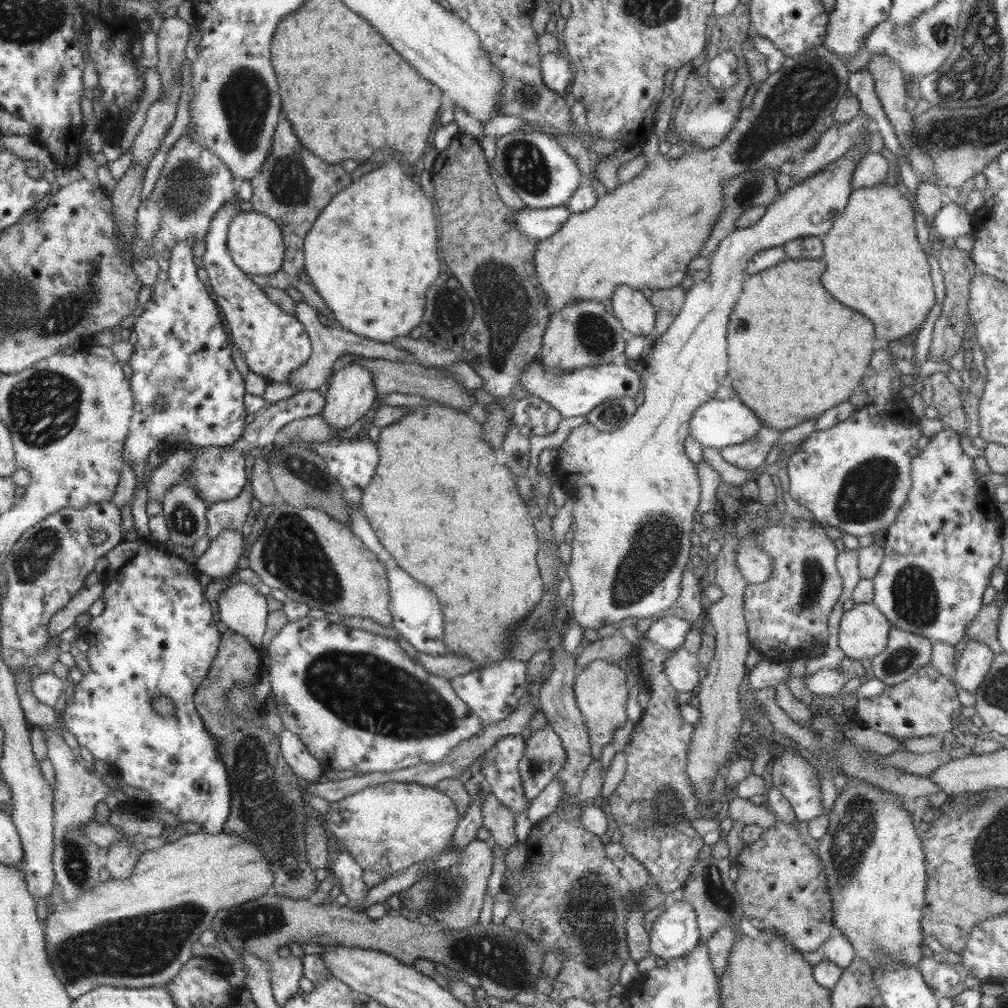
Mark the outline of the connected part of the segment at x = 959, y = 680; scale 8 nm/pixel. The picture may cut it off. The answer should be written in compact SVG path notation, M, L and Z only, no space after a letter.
M966 639L959 648L953 680L968 692L975 693L994 662L995 655L987 644Z

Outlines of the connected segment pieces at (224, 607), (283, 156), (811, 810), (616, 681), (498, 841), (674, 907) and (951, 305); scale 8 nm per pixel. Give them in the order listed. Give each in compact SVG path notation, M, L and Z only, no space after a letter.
M245 581L236 582L232 586L225 587L218 598L220 612L216 615L217 620L223 622L229 630L247 638L256 649L263 651L263 639L267 628L269 606L267 598Z
M280 118L272 151L267 154L260 174L252 178L253 195L251 198L252 211L275 219L284 238L284 260L281 269L292 278L304 280L304 240L306 233L312 228L313 222L318 218L323 208L332 200L332 196L346 188L352 180L350 174L344 172L338 164L328 164L312 152L306 150L302 154L302 144L298 142L292 126L286 118Z
M787 749L772 768L772 784L788 799L799 822L823 814L818 768L810 765L806 757Z
M596 660L581 668L575 677L573 691L581 715L588 728L591 755L600 760L602 748L613 742L615 731L629 722L626 715L626 699L629 688L626 685L627 672L612 663Z
M488 793L483 798L481 809L483 826L490 830L492 843L498 845L503 850L504 858L507 850L513 844L524 844L524 841L517 839L515 833L515 813L508 810L492 793Z
M685 900L669 901L666 904L666 910L656 918L648 933L651 952L666 961L692 952L701 939L696 913Z
M956 246L942 248L937 252L937 256L946 290L941 314L935 322L932 343L927 358L936 362L948 362L948 359L952 358L962 348L962 342L964 342L965 336L968 335L967 328L972 329L967 307L970 300L968 288L978 270L971 260L971 254L960 250Z

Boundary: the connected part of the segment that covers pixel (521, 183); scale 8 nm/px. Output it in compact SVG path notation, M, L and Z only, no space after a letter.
M522 131L495 139L496 154L489 165L525 206L548 208L565 205L583 182L578 165L550 135Z

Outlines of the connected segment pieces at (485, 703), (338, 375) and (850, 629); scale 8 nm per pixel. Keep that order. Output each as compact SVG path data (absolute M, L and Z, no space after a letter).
M500 660L482 669L476 669L476 672L455 676L449 679L449 682L454 692L473 710L483 725L488 725L505 720L512 711L516 710L520 698L528 694L530 684L526 681L526 670L523 661Z
M353 360L347 366L343 366L338 372L332 374L328 389L325 394L325 405L321 415L323 419L335 430L347 429L356 420L360 420L364 414L372 408L377 398L376 387L374 387L373 374Z
M855 604L852 610L844 611L838 632L838 644L849 659L861 661L882 654L888 643L891 623L874 604Z

